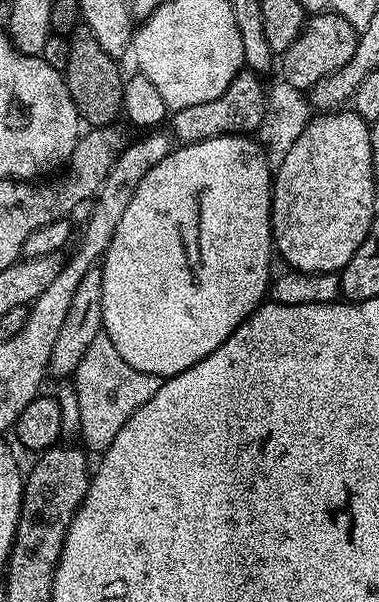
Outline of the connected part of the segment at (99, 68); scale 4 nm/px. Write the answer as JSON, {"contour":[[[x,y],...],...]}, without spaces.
{"contour":[[[86,28],[76,29],[69,38],[69,64],[65,71],[69,96],[77,104],[80,119],[88,127],[98,128],[112,125],[120,117],[123,108],[124,75],[119,75],[120,63],[97,44],[93,32]]]}

